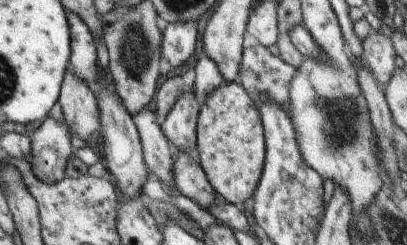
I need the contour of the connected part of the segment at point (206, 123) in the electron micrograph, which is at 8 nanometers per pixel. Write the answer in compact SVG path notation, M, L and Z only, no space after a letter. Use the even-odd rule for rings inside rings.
M233 81L223 82L205 98L196 119L195 158L207 182L221 201L241 207L244 200L247 200L257 187L264 157L263 130L256 103L245 93L241 84L235 84Z

